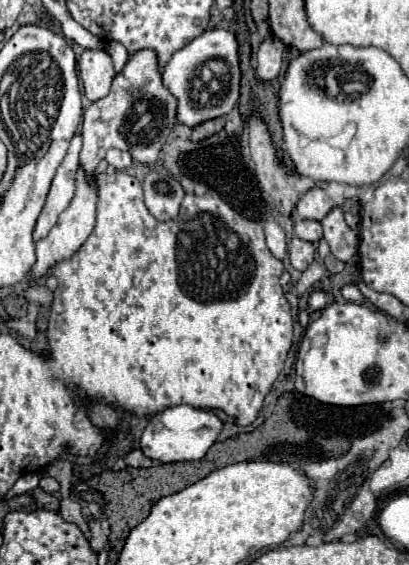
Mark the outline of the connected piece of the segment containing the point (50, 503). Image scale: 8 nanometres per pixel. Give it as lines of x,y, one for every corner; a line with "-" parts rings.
37,486
37,488
33,490
33,496
35,496
35,502
37,502
39,508
47,508
47,510
59,512
59,502
57,502
57,498
55,498
53,494
49,494
49,492
45,492
43,488

